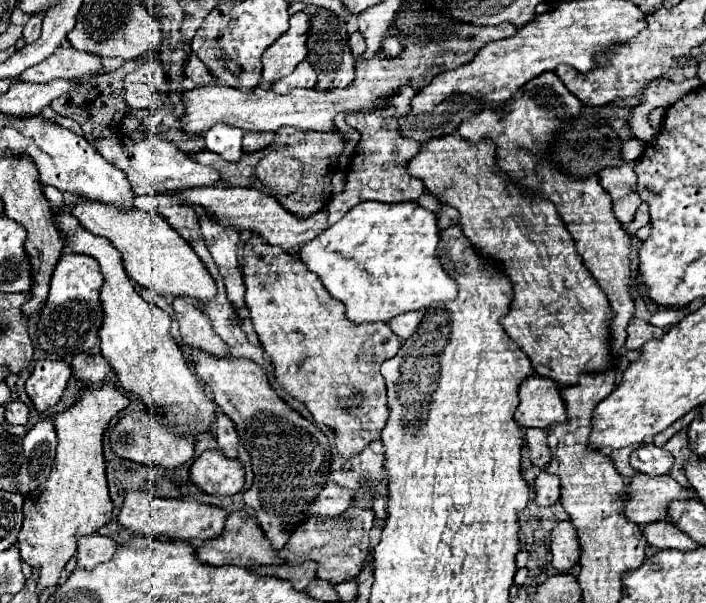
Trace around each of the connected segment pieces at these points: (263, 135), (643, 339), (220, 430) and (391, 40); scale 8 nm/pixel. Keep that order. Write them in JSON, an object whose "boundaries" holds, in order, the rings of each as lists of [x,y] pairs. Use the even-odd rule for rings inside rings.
{"boundaries":[[[[246,132],[242,146],[246,152],[254,152],[270,146],[272,140],[274,140],[274,132]]],[[[632,318],[626,330],[628,330],[628,338],[626,338],[628,350],[640,350],[648,340],[662,336],[660,328],[644,322],[642,318]]],[[[218,412],[216,414],[216,440],[218,440],[218,448],[222,452],[226,452],[226,456],[234,458],[238,452],[236,452],[236,446],[238,446],[238,432],[232,424],[232,420],[224,414],[224,412]]],[[[390,30],[390,34],[384,38],[382,48],[380,48],[386,56],[398,56],[400,54],[400,42],[396,40],[396,32]]]]}

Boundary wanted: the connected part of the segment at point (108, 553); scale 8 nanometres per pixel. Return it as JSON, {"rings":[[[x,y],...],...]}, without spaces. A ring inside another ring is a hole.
{"rings":[[[102,534],[84,536],[84,538],[80,538],[80,544],[78,544],[76,562],[78,562],[78,566],[92,570],[96,564],[108,562],[114,556],[116,548],[118,548],[118,544],[110,536],[102,536]]]}

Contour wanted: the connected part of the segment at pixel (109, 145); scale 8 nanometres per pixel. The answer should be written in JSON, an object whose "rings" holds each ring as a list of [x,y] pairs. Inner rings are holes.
{"rings":[[[128,136],[100,138],[98,152],[110,164],[114,164],[116,168],[120,168],[126,174],[134,194],[158,194],[158,192],[166,192],[166,190],[186,190],[186,188],[220,184],[220,174],[214,168],[192,160],[178,146],[174,146],[172,142],[162,140],[162,138],[144,138],[144,140],[132,140]]]}

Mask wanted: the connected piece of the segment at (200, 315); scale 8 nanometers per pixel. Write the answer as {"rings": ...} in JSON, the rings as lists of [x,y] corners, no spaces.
{"rings":[[[176,298],[172,302],[172,308],[176,312],[176,318],[180,324],[180,336],[184,344],[198,348],[202,352],[210,352],[212,356],[230,354],[228,344],[214,332],[210,318],[198,306]]]}

